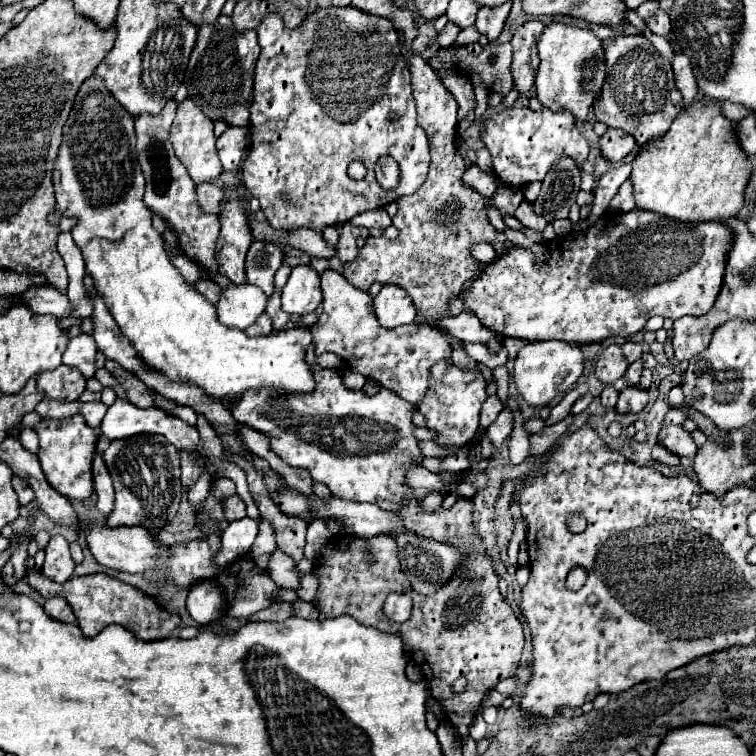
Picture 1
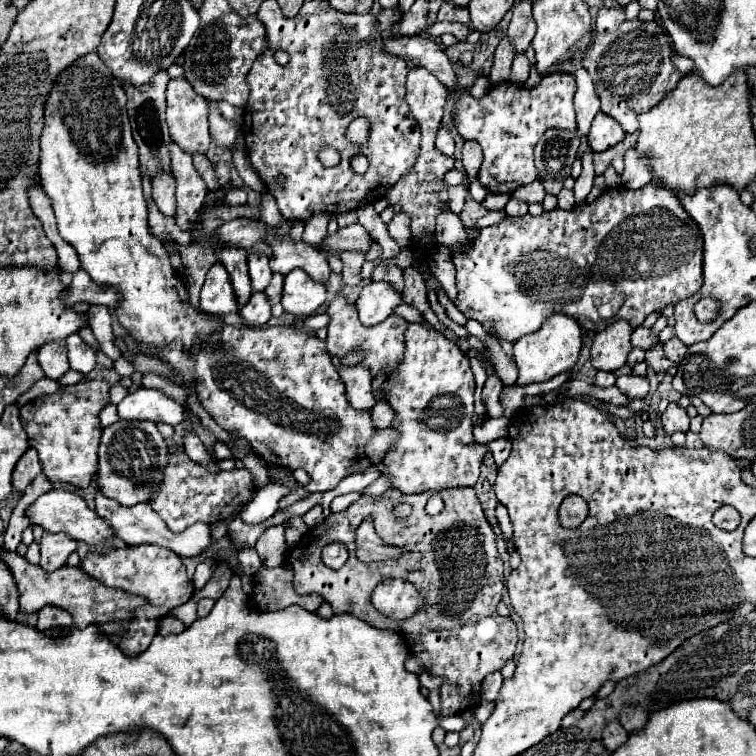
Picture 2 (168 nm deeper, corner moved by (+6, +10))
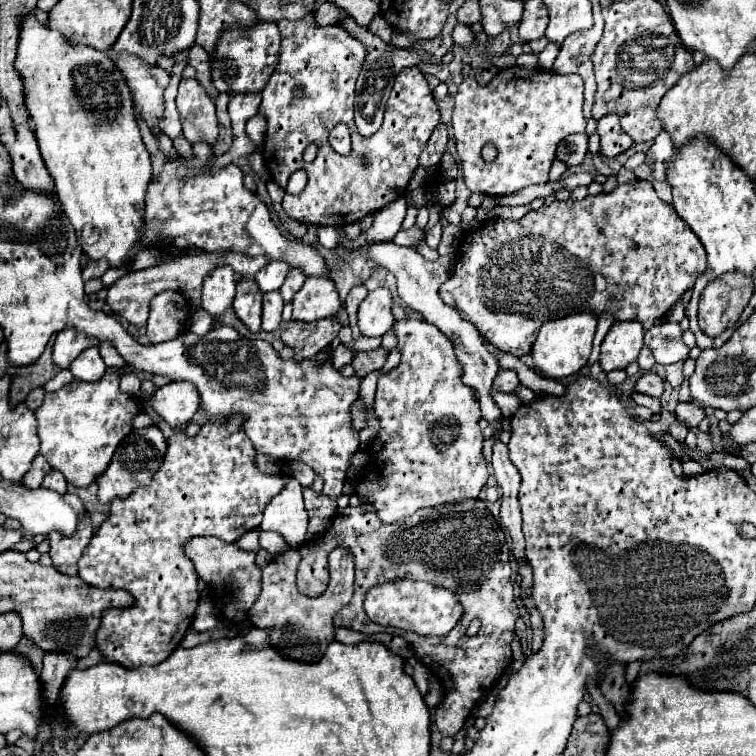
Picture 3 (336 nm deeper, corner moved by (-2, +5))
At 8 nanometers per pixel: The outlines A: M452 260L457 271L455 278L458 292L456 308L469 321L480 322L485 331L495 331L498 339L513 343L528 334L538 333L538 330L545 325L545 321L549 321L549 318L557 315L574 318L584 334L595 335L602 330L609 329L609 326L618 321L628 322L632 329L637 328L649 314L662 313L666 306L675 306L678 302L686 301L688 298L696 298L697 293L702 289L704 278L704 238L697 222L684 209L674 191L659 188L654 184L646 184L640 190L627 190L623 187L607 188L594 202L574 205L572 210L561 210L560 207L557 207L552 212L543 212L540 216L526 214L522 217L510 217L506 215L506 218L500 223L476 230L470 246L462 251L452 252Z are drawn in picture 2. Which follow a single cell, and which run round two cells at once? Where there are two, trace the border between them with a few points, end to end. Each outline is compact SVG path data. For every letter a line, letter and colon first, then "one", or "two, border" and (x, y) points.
A: one

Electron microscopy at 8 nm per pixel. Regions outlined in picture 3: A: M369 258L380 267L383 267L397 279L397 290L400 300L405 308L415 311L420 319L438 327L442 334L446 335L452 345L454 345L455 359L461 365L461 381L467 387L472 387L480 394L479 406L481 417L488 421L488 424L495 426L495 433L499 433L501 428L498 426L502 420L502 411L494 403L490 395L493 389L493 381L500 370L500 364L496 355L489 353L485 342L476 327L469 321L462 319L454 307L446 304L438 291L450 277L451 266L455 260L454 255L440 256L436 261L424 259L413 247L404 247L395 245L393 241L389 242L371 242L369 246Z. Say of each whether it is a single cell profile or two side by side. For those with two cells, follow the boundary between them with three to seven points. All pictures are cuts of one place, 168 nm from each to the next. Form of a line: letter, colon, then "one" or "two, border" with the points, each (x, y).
A: one

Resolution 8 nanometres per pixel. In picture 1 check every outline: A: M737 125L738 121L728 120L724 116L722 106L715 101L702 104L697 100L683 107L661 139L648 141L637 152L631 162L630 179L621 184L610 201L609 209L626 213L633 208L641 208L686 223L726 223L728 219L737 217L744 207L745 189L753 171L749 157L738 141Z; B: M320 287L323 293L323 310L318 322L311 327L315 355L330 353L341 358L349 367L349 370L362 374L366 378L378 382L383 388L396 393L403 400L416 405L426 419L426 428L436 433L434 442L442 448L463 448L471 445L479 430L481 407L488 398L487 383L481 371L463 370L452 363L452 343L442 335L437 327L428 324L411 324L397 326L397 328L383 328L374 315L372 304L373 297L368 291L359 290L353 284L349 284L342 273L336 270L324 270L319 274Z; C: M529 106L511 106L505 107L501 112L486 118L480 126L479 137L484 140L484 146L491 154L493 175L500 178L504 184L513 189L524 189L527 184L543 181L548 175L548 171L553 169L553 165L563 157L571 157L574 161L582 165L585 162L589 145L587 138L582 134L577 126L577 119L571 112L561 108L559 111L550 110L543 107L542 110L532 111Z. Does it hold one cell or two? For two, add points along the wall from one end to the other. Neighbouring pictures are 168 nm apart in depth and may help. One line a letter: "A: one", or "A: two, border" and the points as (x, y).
A: two, border (630, 179), (632, 193), (636, 207)
B: two, border (450, 359), (440, 360), (430, 369), (427, 389), (416, 405)
C: one

